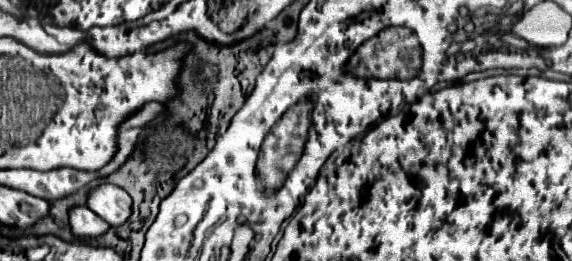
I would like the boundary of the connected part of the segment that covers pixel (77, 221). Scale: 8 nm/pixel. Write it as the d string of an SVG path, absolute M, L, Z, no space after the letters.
M75 206L69 210L69 224L75 236L99 236L107 232L109 224L91 212L87 206Z

